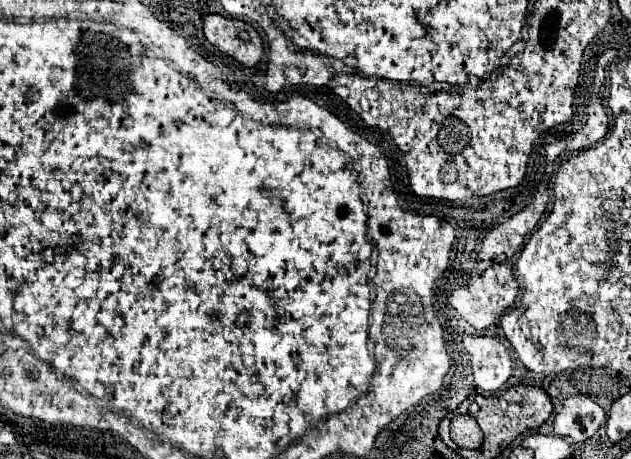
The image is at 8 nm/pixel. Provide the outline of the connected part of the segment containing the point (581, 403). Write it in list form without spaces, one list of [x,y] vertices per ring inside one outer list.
[[[587,395],[569,397],[553,419],[553,431],[573,441],[587,441],[605,423],[605,411]]]

